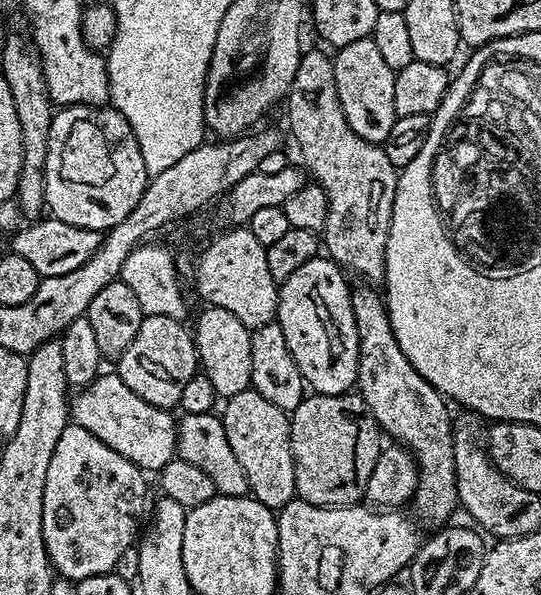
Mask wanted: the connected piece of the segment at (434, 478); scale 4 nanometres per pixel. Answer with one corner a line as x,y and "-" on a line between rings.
371,289
352,292
351,302
354,315
359,324
359,379
358,392
363,402
373,411
379,420
380,430
391,437
396,437
400,446
406,447
415,454
419,463
419,486
413,498
413,506
423,517
431,517
435,525
446,526
455,509
460,508
457,493
457,475
455,474
455,426
453,413
447,410
448,398
444,397
434,385
429,384
409,363
405,351
401,351
401,343
397,343
397,335
391,326
393,317
388,313
382,296
379,297

